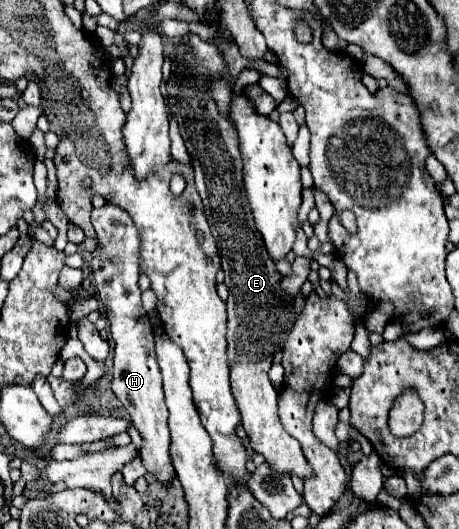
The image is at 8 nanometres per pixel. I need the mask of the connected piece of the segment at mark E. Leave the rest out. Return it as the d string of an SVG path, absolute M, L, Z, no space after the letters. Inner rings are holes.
M191 35L189 39L189 47L191 51L187 51L183 45L177 47L175 51L175 59L181 63L185 63L185 67L189 69L189 77L191 77L191 71L195 73L195 81L189 81L189 87L167 87L167 105L171 107L177 123L179 123L179 131L181 131L181 137L185 139L185 145L187 145L187 151L191 153L193 157L193 169L195 169L195 185L197 185L197 191L203 199L203 205L205 205L205 215L207 215L207 221L211 225L211 231L213 231L213 237L217 239L217 251L221 255L221 265L223 265L223 273L225 273L225 285L229 289L229 297L227 297L227 315L229 315L229 321L227 321L227 361L229 361L229 369L231 369L231 391L233 391L233 397L235 397L235 403L237 403L237 409L239 409L239 415L241 415L241 425L251 441L251 447L255 453L263 455L265 457L265 463L269 463L269 467L281 475L291 475L295 473L299 479L309 479L313 475L313 469L309 467L303 451L301 451L301 445L297 439L293 439L289 433L285 433L283 425L279 423L279 415L277 415L277 391L273 389L269 377L267 377L267 371L273 363L273 355L281 349L283 341L287 339L291 327L295 325L295 319L297 315L301 313L303 309L303 295L299 293L297 299L291 299L291 295L287 295L279 281L281 281L281 275L277 273L275 269L275 263L273 259L269 257L267 249L265 249L265 243L261 239L261 233L257 231L255 223L253 223L253 215L251 215L251 207L249 207L249 201L247 201L247 195L245 195L245 187L243 187L243 159L239 155L239 147L237 147L237 133L235 133L235 127L229 119L223 119L209 95L209 89L207 89L207 83L205 83L205 75L213 75L213 73L227 73L225 69L225 61L223 57L219 55L217 47L199 39L197 35ZM239 349L249 349L249 355L245 353L239 353Z

